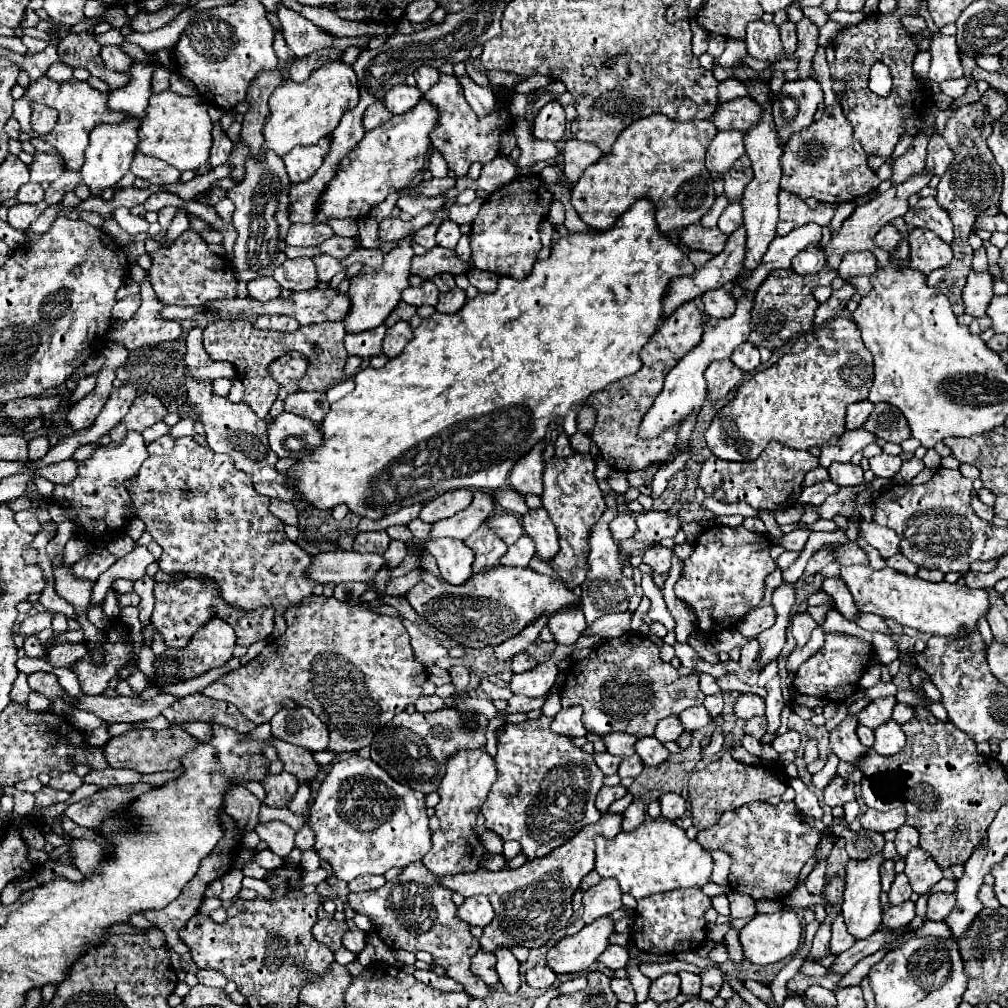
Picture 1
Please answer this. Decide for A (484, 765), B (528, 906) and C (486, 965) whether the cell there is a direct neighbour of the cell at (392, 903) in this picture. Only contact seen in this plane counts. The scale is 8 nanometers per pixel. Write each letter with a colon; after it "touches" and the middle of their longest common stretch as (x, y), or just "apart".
A: touches (428, 869)
B: touches (444, 885)
C: touches (474, 973)

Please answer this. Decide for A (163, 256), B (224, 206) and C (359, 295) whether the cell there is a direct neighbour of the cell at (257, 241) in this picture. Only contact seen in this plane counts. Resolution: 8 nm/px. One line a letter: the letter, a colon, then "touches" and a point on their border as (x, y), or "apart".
A: touches (232, 270)
B: touches (234, 207)
C: apart

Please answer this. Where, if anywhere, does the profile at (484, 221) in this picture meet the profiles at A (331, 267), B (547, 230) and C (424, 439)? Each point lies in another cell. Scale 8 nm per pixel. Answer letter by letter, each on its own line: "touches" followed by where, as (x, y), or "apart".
A: apart
B: touches (539, 233)
C: touches (517, 278)

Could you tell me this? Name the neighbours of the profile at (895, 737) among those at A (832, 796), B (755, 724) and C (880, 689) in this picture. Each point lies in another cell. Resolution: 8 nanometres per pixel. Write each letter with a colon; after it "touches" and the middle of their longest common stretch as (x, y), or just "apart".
A: apart
B: apart
C: apart

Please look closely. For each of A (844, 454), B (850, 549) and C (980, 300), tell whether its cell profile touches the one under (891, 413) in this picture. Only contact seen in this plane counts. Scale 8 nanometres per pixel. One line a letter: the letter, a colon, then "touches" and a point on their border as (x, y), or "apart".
A: touches (870, 431)
B: apart
C: apart

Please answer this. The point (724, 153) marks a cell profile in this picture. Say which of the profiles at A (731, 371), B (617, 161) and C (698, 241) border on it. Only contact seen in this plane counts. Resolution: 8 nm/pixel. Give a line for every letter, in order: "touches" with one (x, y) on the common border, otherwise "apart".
A: apart
B: touches (705, 156)
C: apart

